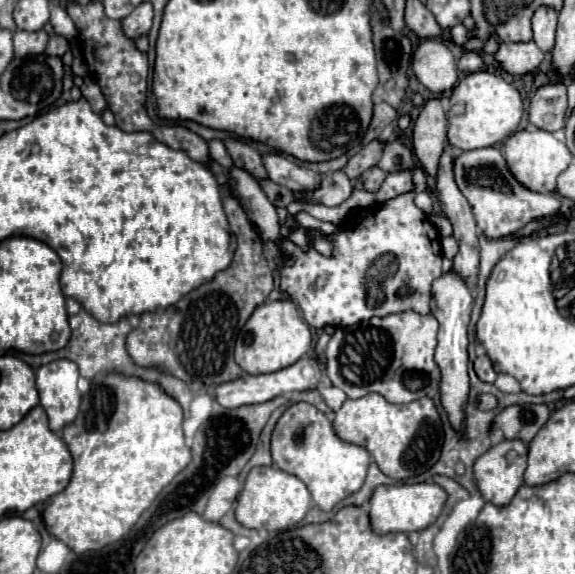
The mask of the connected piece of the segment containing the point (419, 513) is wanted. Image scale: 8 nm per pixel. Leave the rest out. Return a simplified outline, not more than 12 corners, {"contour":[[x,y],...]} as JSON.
{"contour":[[434,482],[378,486],[374,532],[414,532],[438,520],[448,494]]}

